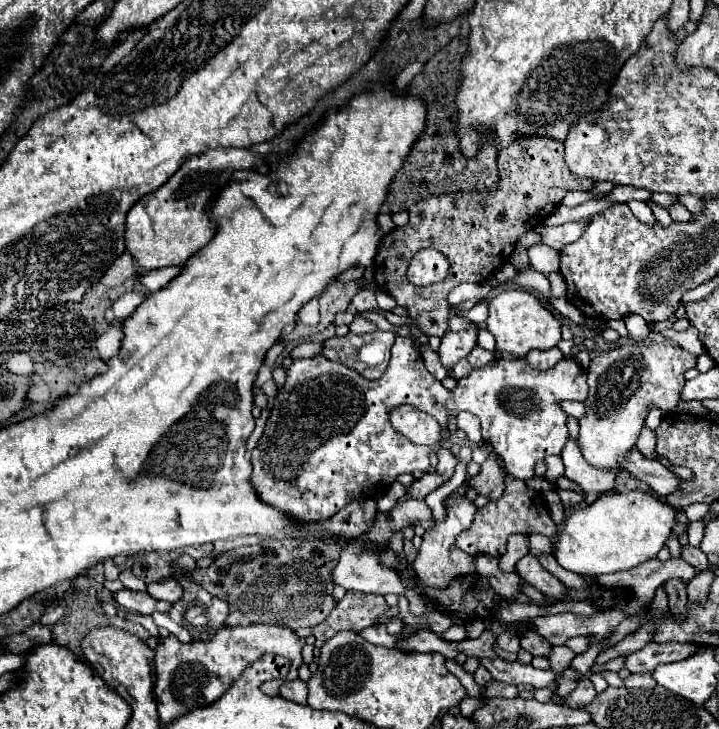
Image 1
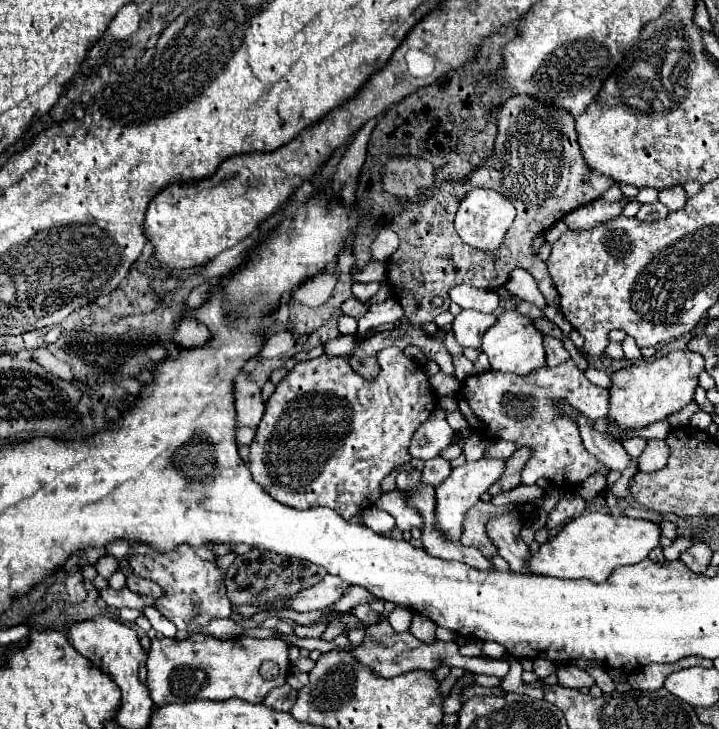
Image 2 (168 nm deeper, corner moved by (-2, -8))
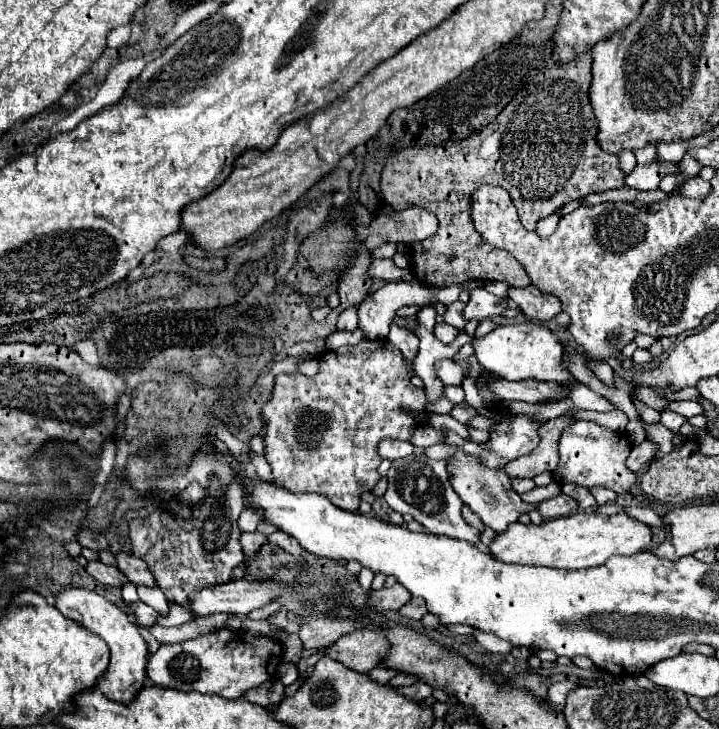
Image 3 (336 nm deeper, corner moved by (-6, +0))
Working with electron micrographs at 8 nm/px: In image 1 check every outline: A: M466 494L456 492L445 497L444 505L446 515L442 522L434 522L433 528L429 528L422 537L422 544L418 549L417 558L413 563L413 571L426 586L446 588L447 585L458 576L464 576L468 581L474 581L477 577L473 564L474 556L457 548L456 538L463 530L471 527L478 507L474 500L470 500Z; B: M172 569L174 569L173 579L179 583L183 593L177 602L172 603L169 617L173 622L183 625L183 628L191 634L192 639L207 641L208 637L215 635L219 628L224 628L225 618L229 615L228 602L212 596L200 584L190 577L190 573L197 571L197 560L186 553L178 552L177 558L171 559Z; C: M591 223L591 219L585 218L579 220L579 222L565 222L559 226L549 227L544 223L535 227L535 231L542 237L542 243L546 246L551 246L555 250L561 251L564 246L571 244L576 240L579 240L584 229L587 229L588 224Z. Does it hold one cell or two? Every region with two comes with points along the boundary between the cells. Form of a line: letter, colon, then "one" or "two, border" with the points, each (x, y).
A: one
B: one
C: one

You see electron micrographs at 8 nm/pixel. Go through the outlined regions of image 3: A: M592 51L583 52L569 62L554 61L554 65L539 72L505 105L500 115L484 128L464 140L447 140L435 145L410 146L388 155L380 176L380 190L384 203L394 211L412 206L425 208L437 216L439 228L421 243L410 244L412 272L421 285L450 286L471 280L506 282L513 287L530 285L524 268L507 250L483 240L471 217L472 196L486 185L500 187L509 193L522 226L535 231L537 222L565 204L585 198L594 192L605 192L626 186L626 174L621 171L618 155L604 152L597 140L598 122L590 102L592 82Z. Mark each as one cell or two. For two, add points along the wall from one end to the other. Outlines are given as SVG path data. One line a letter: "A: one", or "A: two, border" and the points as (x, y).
A: one

